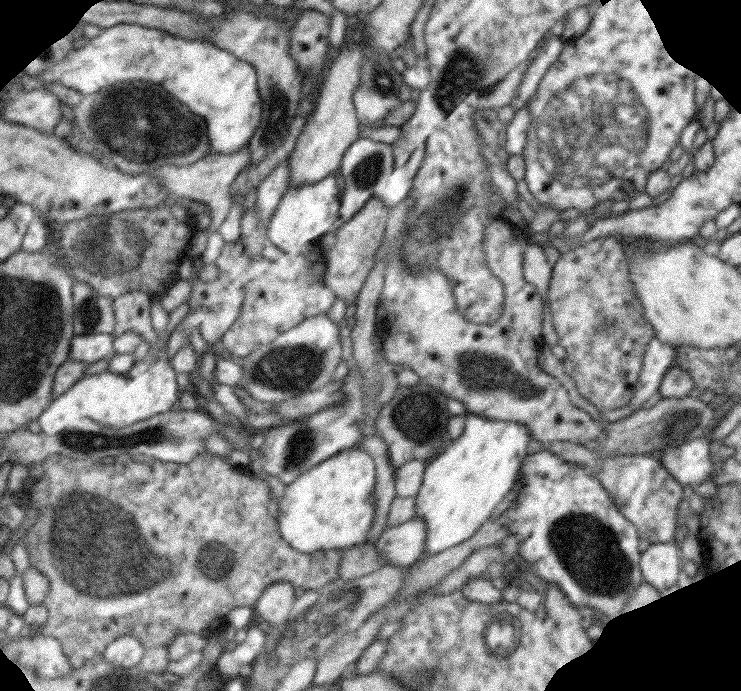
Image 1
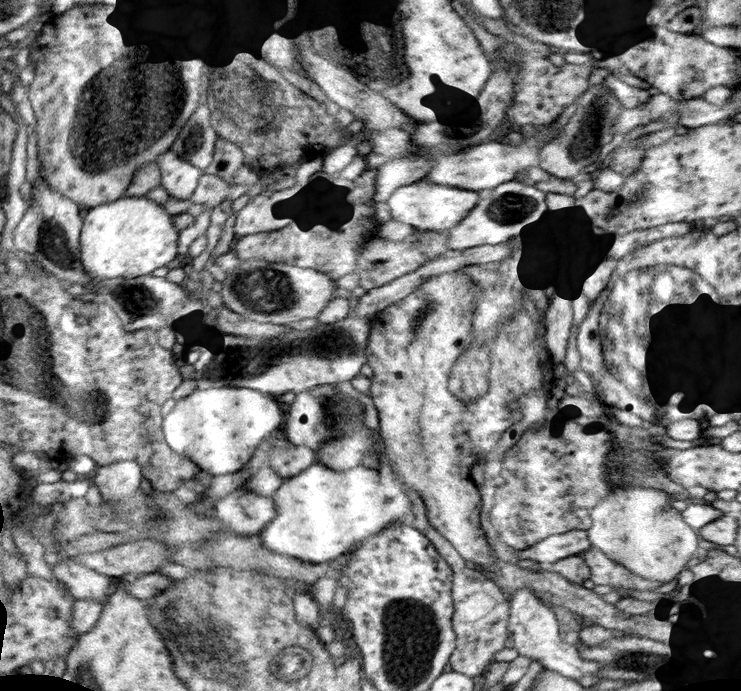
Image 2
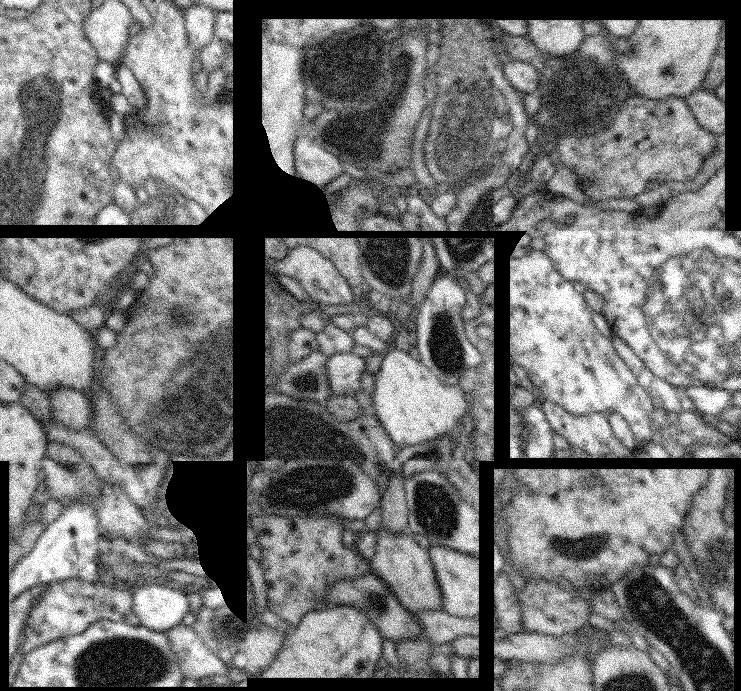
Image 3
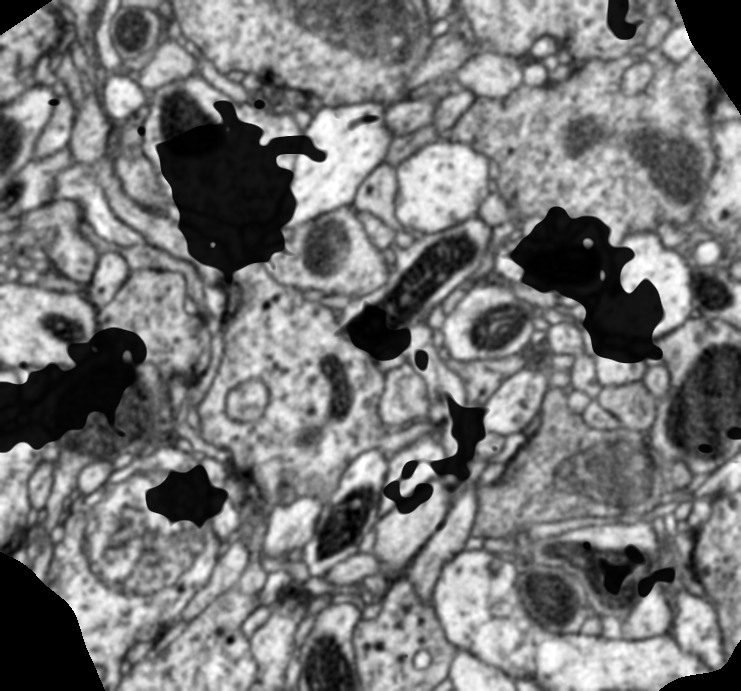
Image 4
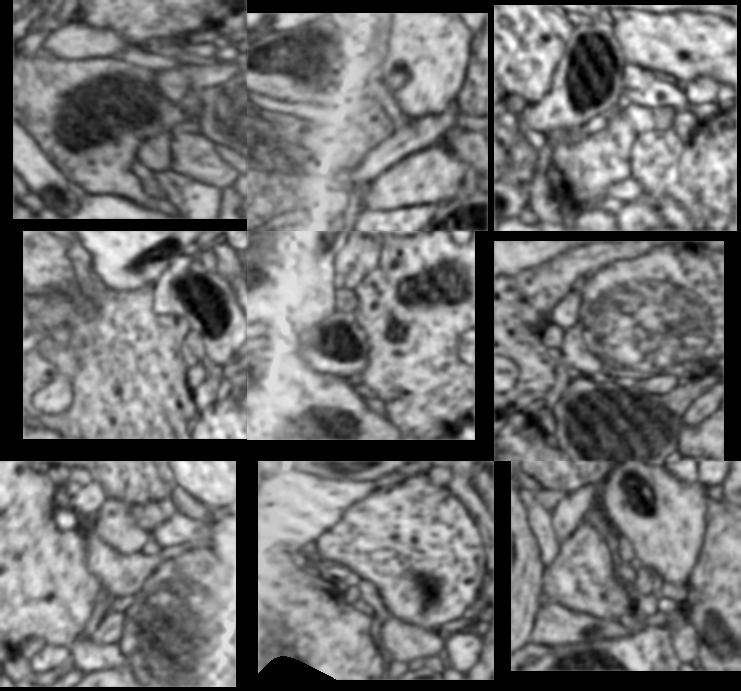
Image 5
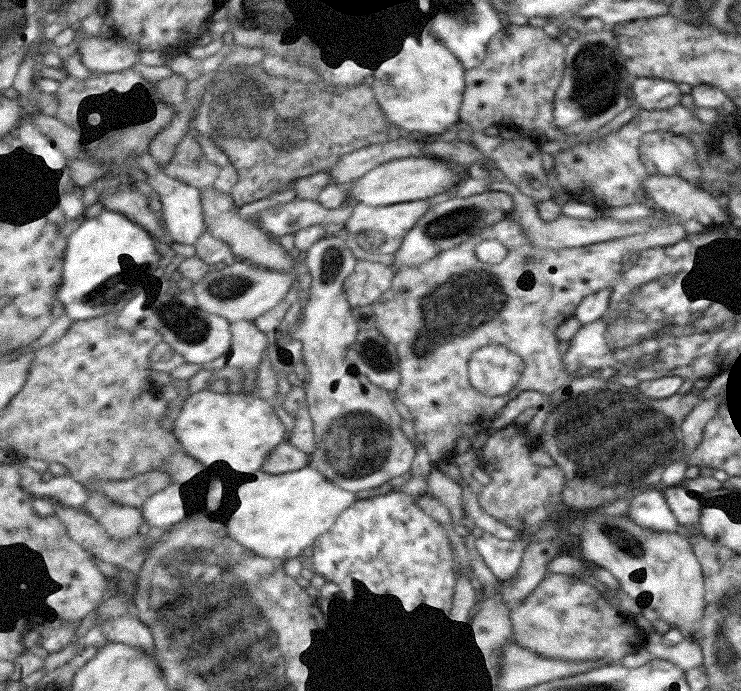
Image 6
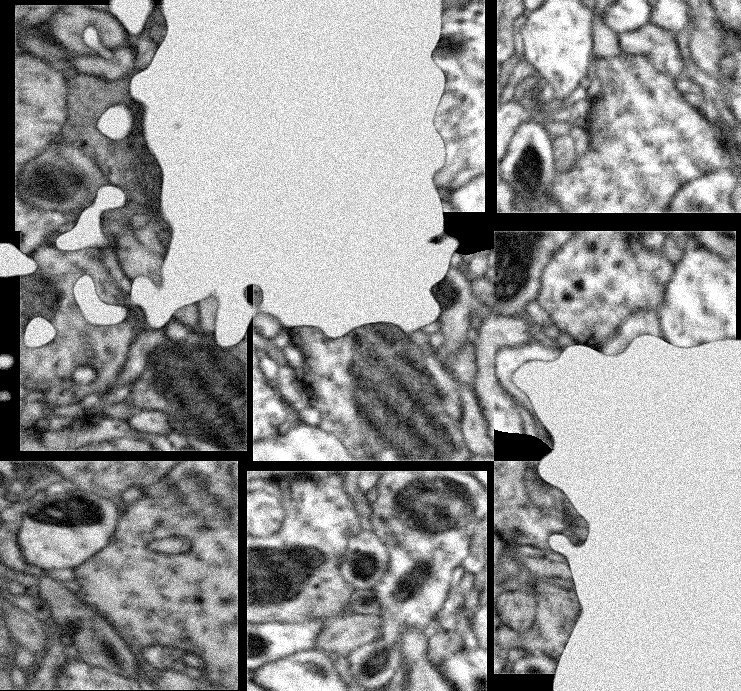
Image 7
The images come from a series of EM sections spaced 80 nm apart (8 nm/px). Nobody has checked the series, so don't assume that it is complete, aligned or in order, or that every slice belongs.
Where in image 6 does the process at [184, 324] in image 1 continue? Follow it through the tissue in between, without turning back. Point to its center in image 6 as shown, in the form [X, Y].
[286, 219]

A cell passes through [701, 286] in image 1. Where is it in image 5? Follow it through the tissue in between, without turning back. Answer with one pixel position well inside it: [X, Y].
[666, 523]

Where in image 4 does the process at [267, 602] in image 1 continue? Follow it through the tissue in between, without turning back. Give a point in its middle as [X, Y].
[487, 76]

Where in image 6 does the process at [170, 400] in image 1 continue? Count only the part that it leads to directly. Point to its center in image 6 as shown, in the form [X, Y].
[111, 265]

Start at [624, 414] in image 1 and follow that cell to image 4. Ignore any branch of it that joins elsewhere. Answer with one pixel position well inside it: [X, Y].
[112, 272]

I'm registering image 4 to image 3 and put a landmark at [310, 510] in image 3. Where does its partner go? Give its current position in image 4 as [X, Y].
[350, 661]

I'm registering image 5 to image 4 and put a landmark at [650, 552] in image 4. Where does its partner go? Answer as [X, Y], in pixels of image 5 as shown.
[254, 61]

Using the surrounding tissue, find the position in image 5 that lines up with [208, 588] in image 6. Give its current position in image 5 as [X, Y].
[196, 612]

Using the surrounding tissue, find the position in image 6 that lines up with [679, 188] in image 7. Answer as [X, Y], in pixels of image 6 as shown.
[29, 385]

